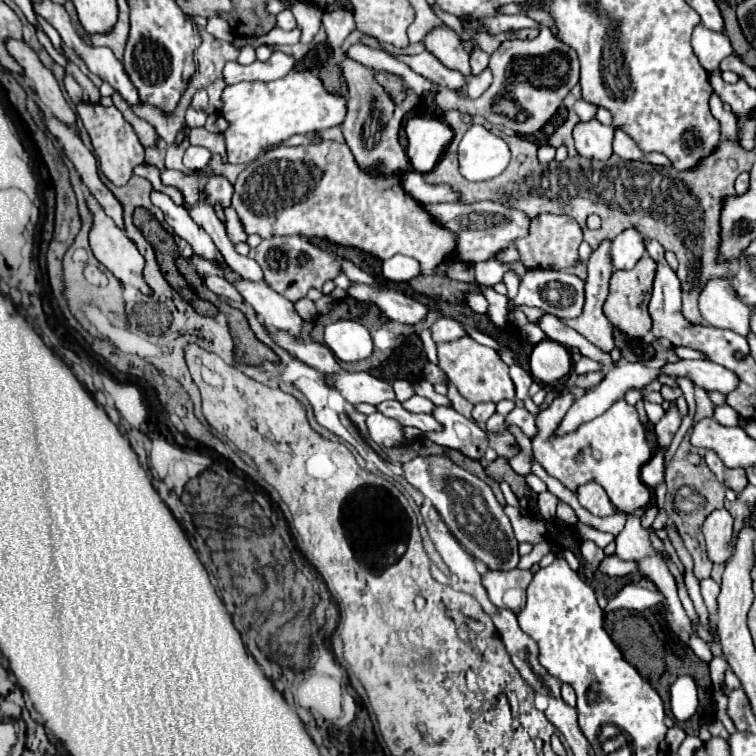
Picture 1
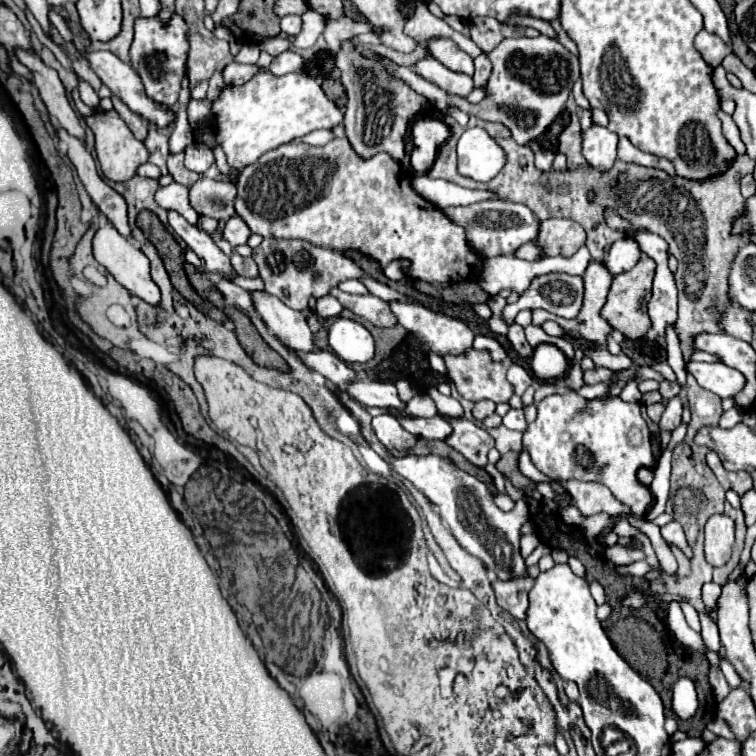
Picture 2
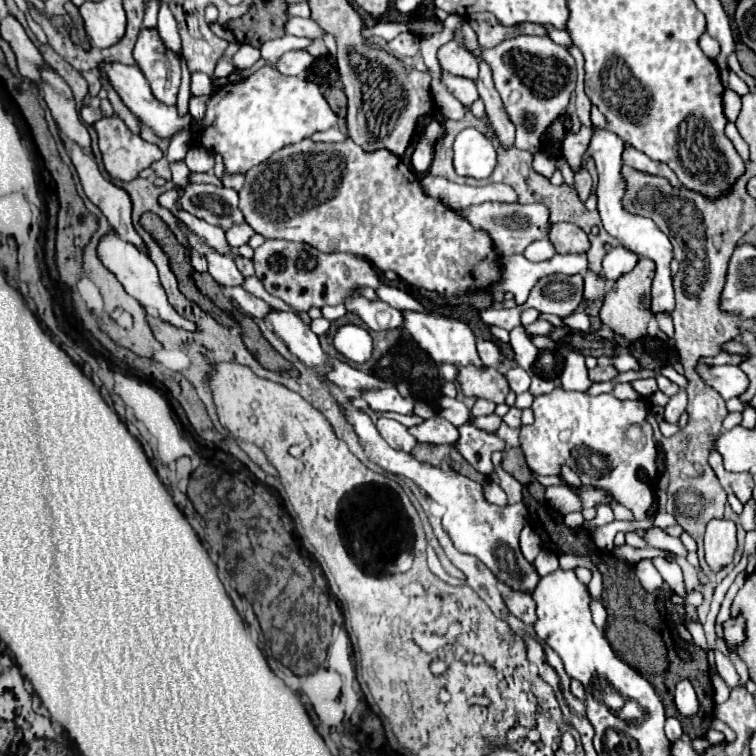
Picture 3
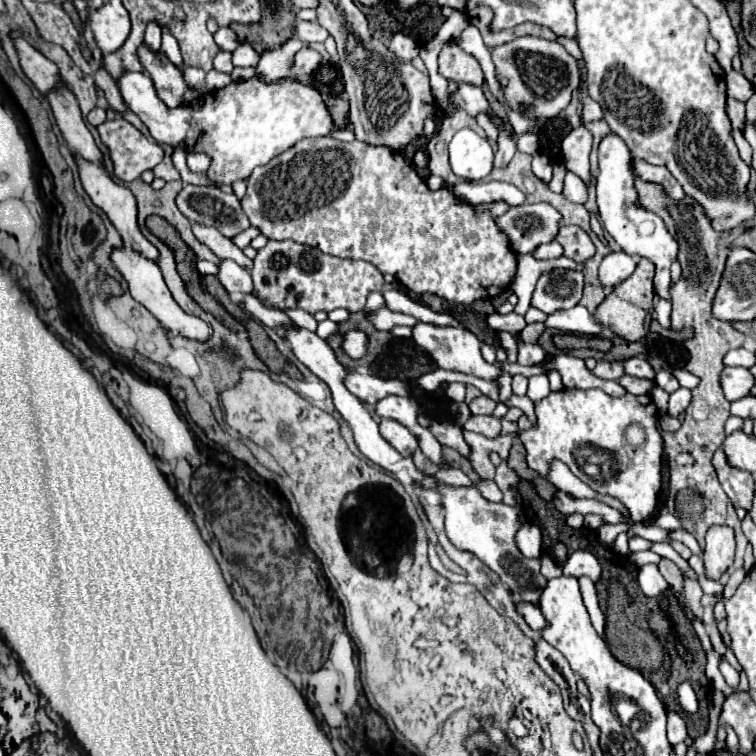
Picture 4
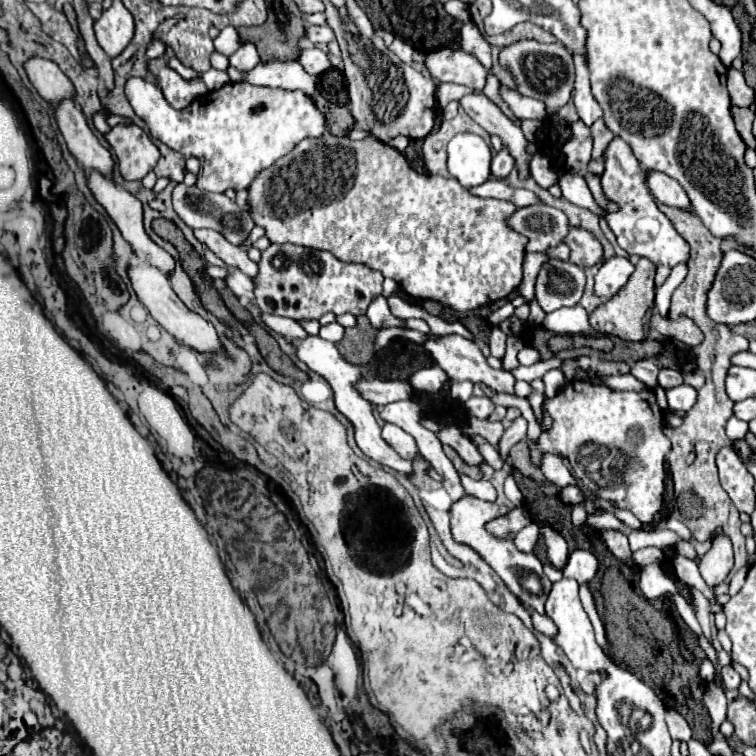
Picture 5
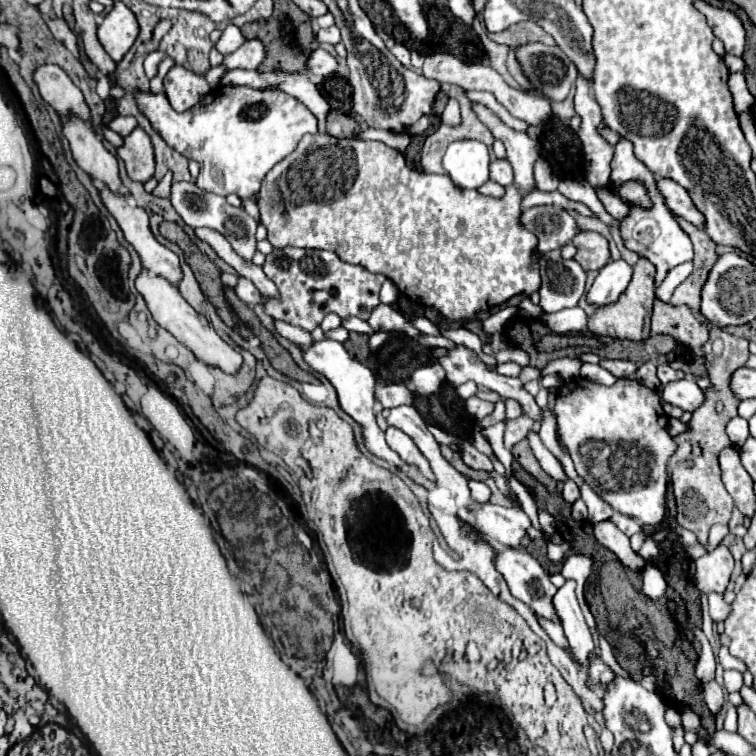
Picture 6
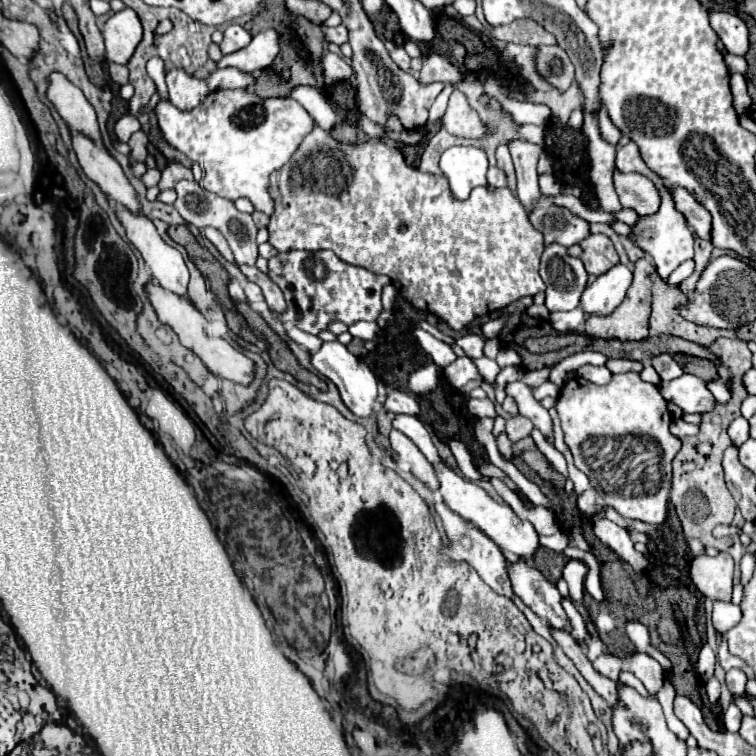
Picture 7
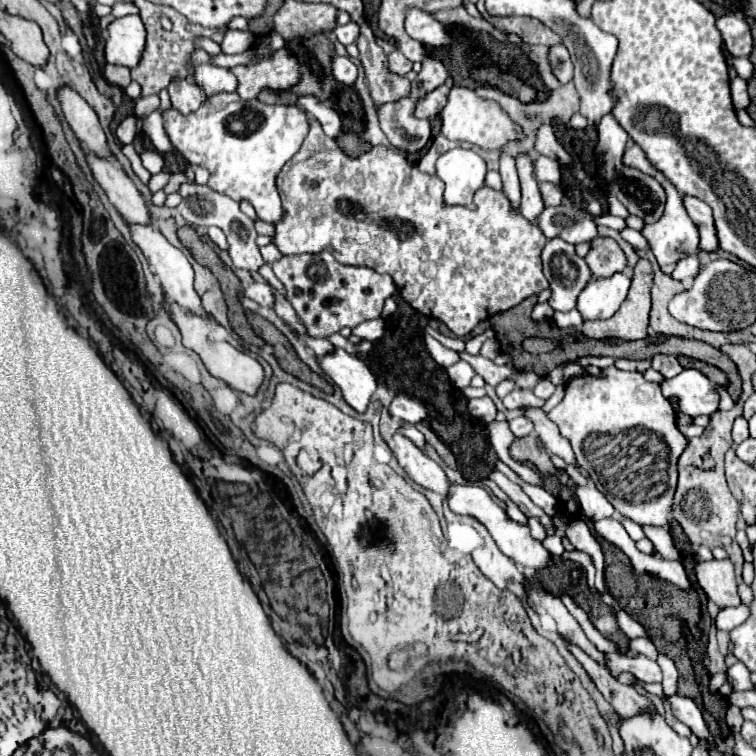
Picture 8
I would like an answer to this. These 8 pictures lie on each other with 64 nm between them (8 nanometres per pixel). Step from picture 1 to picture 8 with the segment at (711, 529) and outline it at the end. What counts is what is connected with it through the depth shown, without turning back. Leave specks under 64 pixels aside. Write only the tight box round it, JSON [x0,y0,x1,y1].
[696,560,740,610]

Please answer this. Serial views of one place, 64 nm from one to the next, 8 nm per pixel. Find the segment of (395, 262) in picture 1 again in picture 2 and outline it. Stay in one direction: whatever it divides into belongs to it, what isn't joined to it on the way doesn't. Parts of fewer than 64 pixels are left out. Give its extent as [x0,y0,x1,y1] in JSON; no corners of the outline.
[383,262,404,280]

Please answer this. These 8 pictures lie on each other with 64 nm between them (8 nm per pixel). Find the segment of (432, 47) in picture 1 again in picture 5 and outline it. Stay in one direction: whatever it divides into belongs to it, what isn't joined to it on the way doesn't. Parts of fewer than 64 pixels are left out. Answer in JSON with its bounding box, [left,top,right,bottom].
[426,48,488,92]

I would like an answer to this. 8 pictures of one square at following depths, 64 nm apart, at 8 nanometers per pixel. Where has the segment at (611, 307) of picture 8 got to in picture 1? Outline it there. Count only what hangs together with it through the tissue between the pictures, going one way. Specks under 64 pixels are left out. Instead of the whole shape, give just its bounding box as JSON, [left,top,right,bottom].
[610,230,644,270]

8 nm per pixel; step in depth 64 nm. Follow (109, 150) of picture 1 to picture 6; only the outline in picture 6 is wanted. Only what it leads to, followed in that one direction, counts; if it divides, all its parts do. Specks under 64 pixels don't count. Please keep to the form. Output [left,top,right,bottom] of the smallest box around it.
[118,128,154,182]

